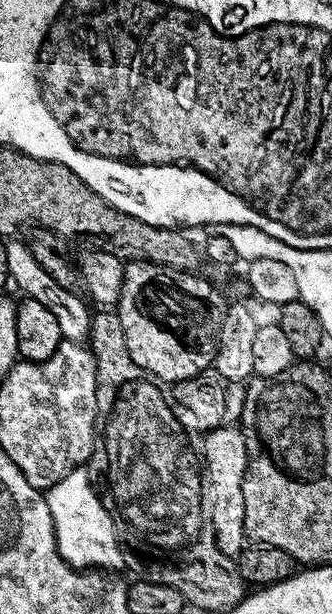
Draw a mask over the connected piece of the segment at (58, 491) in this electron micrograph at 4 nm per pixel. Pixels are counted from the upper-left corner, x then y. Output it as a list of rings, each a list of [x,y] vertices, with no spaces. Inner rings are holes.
[[[86,468],[66,473],[52,489],[46,490],[47,506],[53,515],[59,553],[77,570],[119,571],[124,568],[123,546],[111,512],[103,505]]]

